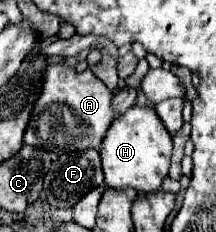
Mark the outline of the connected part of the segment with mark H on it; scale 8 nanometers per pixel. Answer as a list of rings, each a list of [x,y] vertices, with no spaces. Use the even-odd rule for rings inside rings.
[[[133,105],[133,109],[127,109],[109,125],[107,135],[101,143],[99,153],[103,161],[105,185],[115,189],[133,187],[141,193],[161,189],[161,183],[169,173],[171,149],[171,135],[167,133],[163,121],[157,117],[155,109]]]

